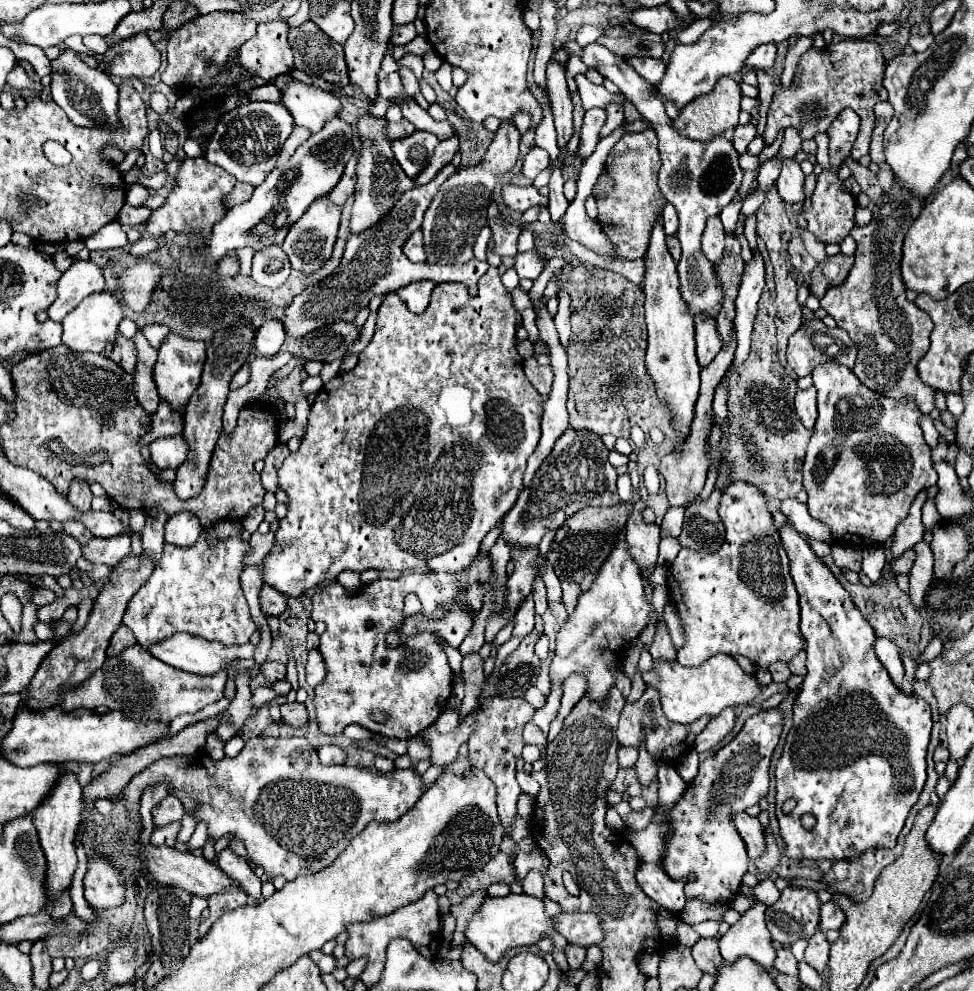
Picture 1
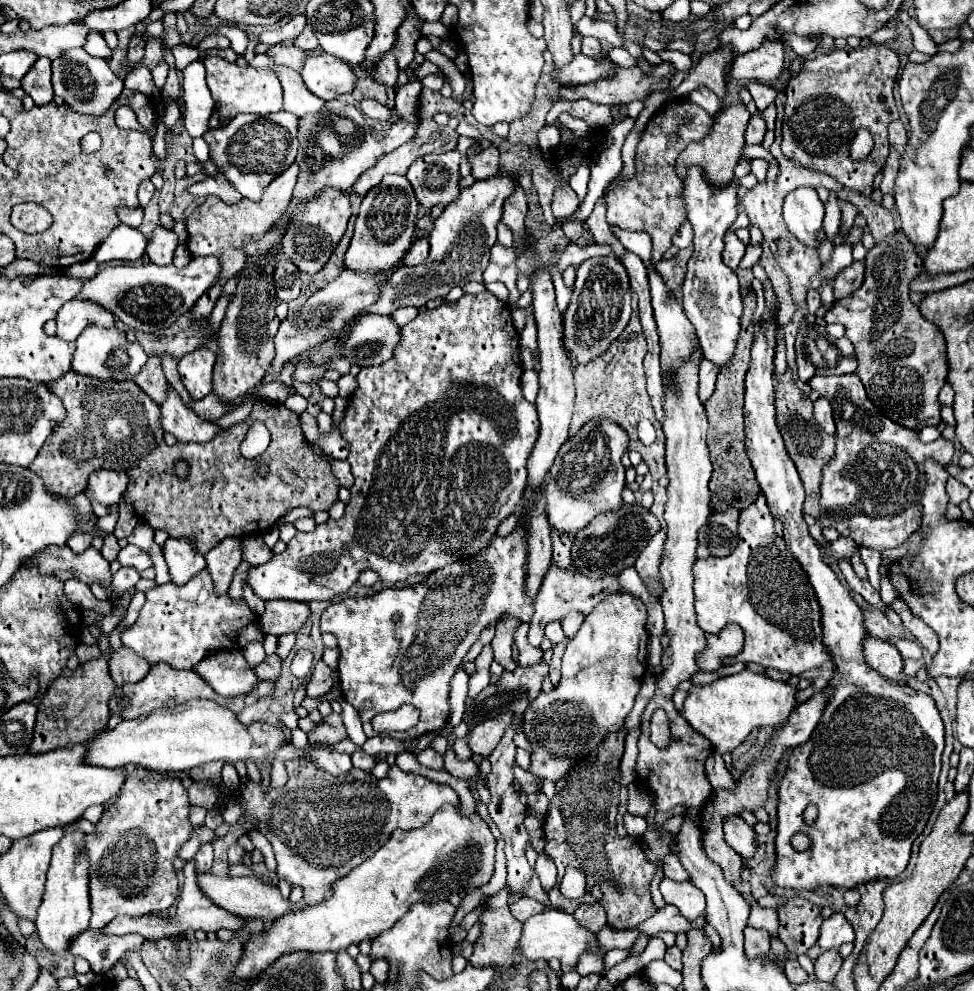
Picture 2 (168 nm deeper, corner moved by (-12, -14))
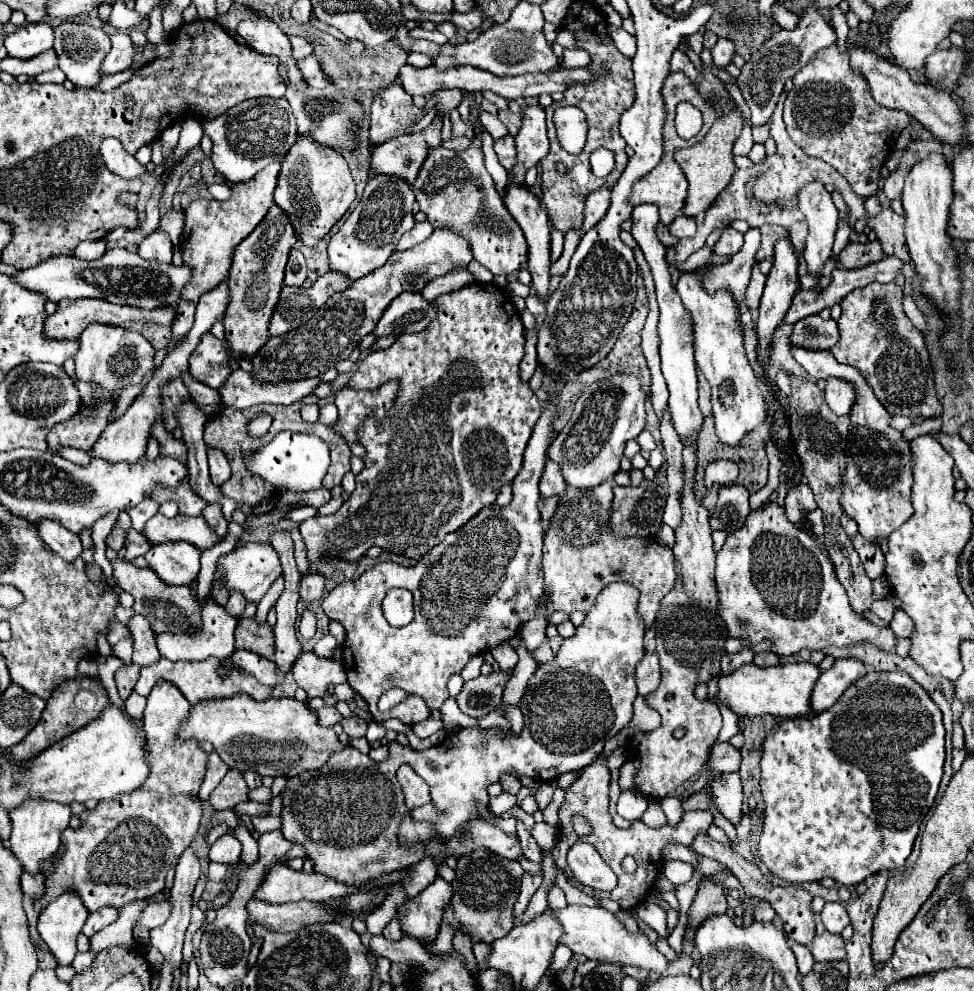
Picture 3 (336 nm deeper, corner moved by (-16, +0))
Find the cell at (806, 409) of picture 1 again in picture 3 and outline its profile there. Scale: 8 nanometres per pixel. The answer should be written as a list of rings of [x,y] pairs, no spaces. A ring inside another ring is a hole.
[[[828,378],[826,380],[826,404],[840,416],[848,414],[854,402],[854,390],[848,386],[848,382],[838,380],[838,378]]]

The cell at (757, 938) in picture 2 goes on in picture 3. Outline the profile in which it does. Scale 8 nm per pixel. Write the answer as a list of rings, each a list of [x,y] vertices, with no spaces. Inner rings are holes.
[[[760,900],[760,906],[756,908],[754,918],[756,918],[758,922],[772,922],[772,918],[774,918],[774,916],[776,916],[776,912],[772,910],[772,906],[768,906],[768,902]]]

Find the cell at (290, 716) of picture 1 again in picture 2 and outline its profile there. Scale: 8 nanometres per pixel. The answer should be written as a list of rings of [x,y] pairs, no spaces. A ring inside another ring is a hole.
[[[330,714],[328,718],[324,718],[322,724],[318,724],[310,734],[308,734],[308,740],[310,742],[320,742],[320,744],[336,744],[340,740],[348,738],[346,734],[346,728],[342,724],[342,716],[340,714]]]

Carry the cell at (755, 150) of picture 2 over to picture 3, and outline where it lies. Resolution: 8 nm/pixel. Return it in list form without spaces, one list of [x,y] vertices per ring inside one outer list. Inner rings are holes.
[[[725,84],[725,88],[728,90],[732,98],[734,98],[736,105],[739,107],[740,111],[743,114],[743,117],[747,120],[747,122],[751,122],[751,112],[746,104],[740,89],[736,85]]]

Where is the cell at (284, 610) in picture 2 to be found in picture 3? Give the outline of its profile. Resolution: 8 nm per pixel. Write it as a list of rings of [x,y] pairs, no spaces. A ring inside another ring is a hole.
[[[306,574],[302,576],[300,580],[300,588],[298,588],[298,594],[300,594],[300,600],[306,602],[306,604],[312,604],[316,600],[320,600],[322,596],[322,590],[324,590],[324,576],[320,574]]]

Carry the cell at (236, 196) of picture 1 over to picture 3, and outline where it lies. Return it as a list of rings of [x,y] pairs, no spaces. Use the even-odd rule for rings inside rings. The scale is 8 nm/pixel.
[[[272,162],[260,174],[256,174],[256,178],[252,178],[252,182],[234,184],[232,196],[226,202],[198,198],[186,208],[186,212],[184,212],[186,224],[184,224],[180,244],[182,244],[182,252],[184,252],[184,264],[192,266],[196,270],[196,274],[192,276],[192,282],[188,282],[188,286],[184,286],[182,300],[198,302],[198,298],[204,292],[214,290],[222,280],[228,278],[234,248],[248,234],[252,234],[252,230],[264,220],[270,206],[274,204],[274,190],[278,186],[280,166],[282,166],[280,162]]]

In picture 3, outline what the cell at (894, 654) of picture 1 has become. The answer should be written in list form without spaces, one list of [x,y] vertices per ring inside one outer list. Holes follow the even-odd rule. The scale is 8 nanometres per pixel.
[[[768,500],[762,508],[752,510],[746,518],[746,524],[728,534],[726,544],[716,552],[716,572],[714,584],[718,592],[718,614],[726,624],[730,638],[742,638],[758,644],[770,640],[770,650],[778,656],[792,656],[800,650],[824,650],[828,646],[848,648],[852,644],[868,642],[882,652],[896,652],[896,634],[890,626],[874,626],[848,604],[844,586],[838,582],[834,566],[828,554],[818,546],[818,542],[804,532],[802,526],[796,526],[786,520],[784,508],[774,500]]]

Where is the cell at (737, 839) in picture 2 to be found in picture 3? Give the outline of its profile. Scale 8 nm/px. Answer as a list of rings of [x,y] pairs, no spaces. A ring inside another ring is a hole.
[[[722,774],[712,782],[712,794],[718,810],[736,826],[742,820],[742,782],[740,776]]]

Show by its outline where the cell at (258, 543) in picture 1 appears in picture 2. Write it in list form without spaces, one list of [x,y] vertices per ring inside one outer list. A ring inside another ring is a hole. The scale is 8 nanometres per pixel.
[[[244,586],[244,588],[246,588],[246,590],[244,590],[244,600],[250,604],[252,612],[256,612],[256,616],[260,616],[260,614],[264,612],[264,600],[258,598],[258,596],[252,592],[252,588],[248,588],[248,586]]]

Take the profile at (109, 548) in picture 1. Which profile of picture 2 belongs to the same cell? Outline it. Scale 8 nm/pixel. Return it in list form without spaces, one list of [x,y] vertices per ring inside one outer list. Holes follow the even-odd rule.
[[[128,544],[128,546],[124,546],[124,548],[120,550],[118,562],[120,562],[122,566],[134,566],[138,572],[142,572],[142,570],[146,570],[146,568],[152,566],[150,554],[144,552],[144,550],[140,550],[140,548],[134,546],[134,544]]]

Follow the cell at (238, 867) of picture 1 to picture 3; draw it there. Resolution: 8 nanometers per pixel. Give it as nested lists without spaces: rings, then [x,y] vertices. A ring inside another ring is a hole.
[[[232,810],[214,812],[214,816],[212,816],[212,822],[214,822],[214,826],[216,826],[216,822],[226,822],[230,830],[236,830],[236,828],[238,828],[238,824],[240,824],[240,822],[238,822],[238,816],[236,816]]]

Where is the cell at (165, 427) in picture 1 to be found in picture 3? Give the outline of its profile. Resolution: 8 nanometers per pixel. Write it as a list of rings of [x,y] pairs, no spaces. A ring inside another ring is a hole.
[[[236,368],[224,386],[218,390],[222,396],[224,406],[232,406],[238,410],[258,406],[258,404],[292,404],[300,398],[312,394],[318,386],[318,378],[306,378],[296,382],[278,382],[278,384],[264,384],[252,378],[248,372]]]

